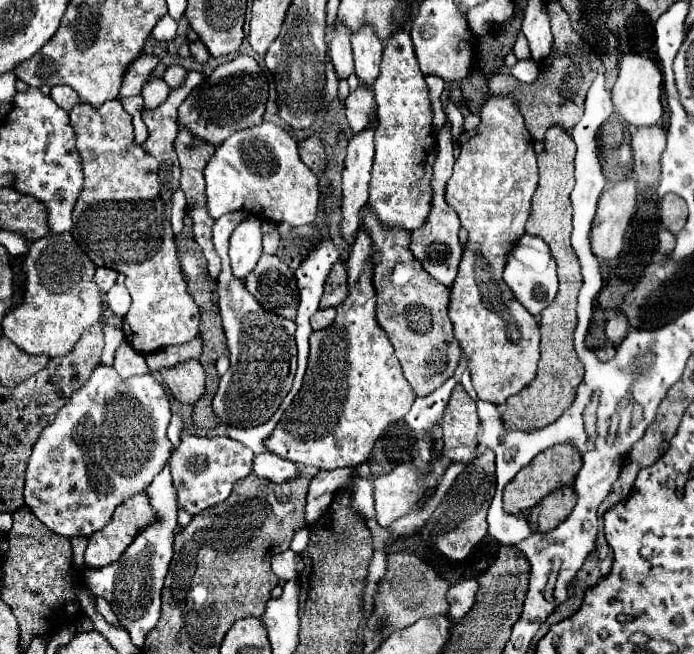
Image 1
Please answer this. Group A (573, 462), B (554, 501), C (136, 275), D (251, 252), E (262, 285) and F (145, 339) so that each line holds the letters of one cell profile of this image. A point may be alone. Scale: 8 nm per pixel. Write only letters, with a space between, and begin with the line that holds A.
A
B
C F
D
E

